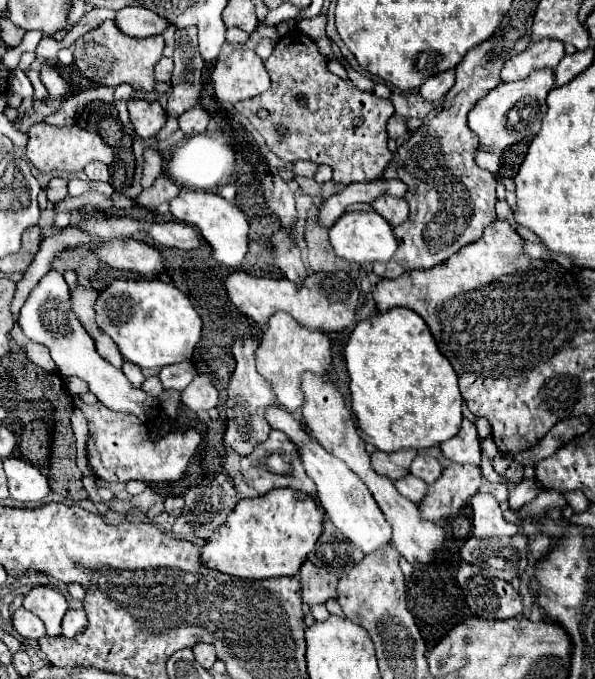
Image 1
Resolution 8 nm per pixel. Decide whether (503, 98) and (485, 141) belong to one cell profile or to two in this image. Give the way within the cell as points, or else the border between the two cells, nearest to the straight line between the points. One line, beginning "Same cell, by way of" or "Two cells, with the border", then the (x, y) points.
Same cell, by way of (498, 120)

